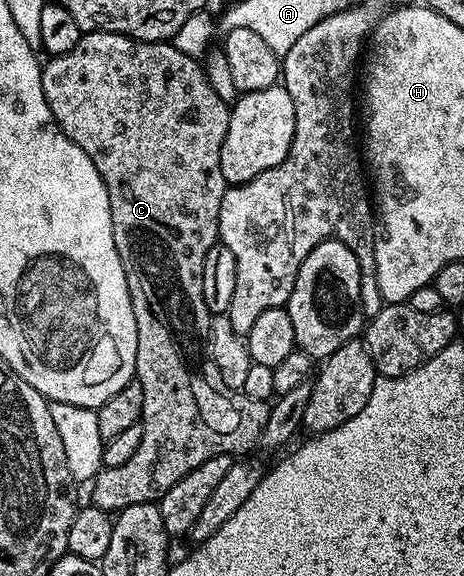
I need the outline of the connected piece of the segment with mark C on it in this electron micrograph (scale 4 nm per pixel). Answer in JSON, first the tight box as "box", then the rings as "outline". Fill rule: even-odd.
{"box":[42,30,271,512],"outline":[[[93,30],[84,33],[69,48],[69,52],[48,57],[42,63],[43,91],[45,100],[57,120],[57,124],[93,160],[105,188],[109,192],[109,208],[113,220],[113,244],[117,244],[117,252],[121,256],[121,264],[125,268],[125,280],[129,284],[129,296],[133,300],[133,316],[137,316],[137,364],[135,365],[135,378],[141,384],[141,392],[145,392],[145,404],[143,405],[143,417],[141,425],[141,444],[137,444],[137,452],[125,460],[120,466],[109,466],[99,471],[90,483],[90,501],[97,508],[108,512],[118,512],[133,504],[145,504],[146,502],[158,503],[159,499],[181,480],[193,468],[205,464],[205,460],[213,460],[218,454],[243,456],[246,450],[256,449],[261,432],[265,428],[265,420],[269,420],[271,406],[261,400],[253,400],[241,392],[224,392],[220,389],[219,370],[215,367],[210,357],[187,358],[183,362],[183,354],[203,354],[207,336],[211,332],[211,316],[205,304],[203,295],[203,269],[205,268],[205,256],[209,256],[209,248],[213,248],[219,242],[219,213],[223,197],[228,190],[225,176],[221,176],[221,144],[225,140],[225,132],[229,128],[229,116],[231,115],[228,103],[213,92],[209,84],[204,67],[194,58],[190,58],[184,52],[179,52],[170,41],[141,42],[137,38],[129,38],[126,34],[106,34],[103,30]]]}

